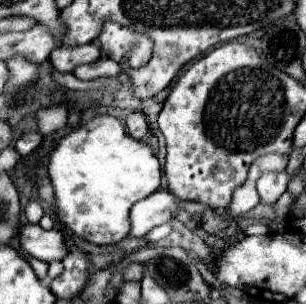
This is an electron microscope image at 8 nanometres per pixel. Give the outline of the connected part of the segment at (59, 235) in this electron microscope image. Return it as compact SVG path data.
M27 224L19 230L21 234L21 250L25 250L33 258L41 258L43 262L63 260L67 252L67 238L59 228L43 230L39 224Z

